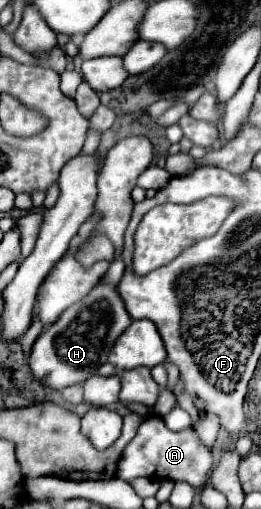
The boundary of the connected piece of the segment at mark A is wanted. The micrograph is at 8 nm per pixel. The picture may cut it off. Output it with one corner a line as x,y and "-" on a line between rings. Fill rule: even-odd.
157,416
147,418
141,426
137,436
127,444
123,450
123,460
119,460
119,478
173,478
173,480
187,480
189,484
201,488
207,484
209,474
213,468
211,450
207,450
193,430
173,432
165,426
165,422

